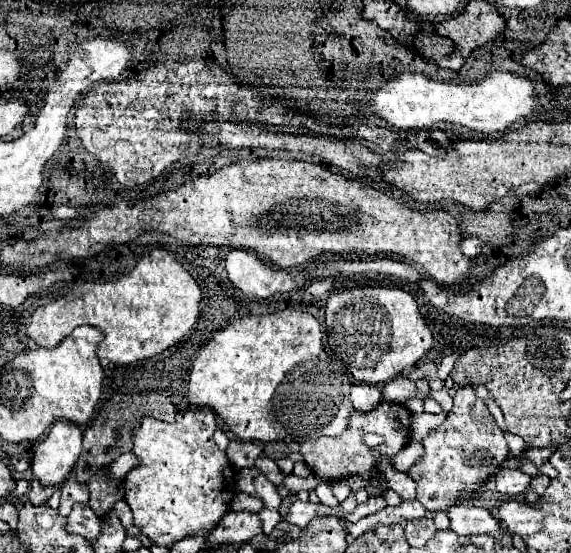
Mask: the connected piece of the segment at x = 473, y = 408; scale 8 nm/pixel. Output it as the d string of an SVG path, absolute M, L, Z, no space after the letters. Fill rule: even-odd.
M460 387L456 391L452 411L438 429L422 439L422 447L424 455L408 469L408 477L416 483L416 499L428 511L446 511L456 505L460 495L476 491L474 487L492 477L492 473L508 459L504 433L472 387ZM474 453L480 453L482 459L474 459Z

